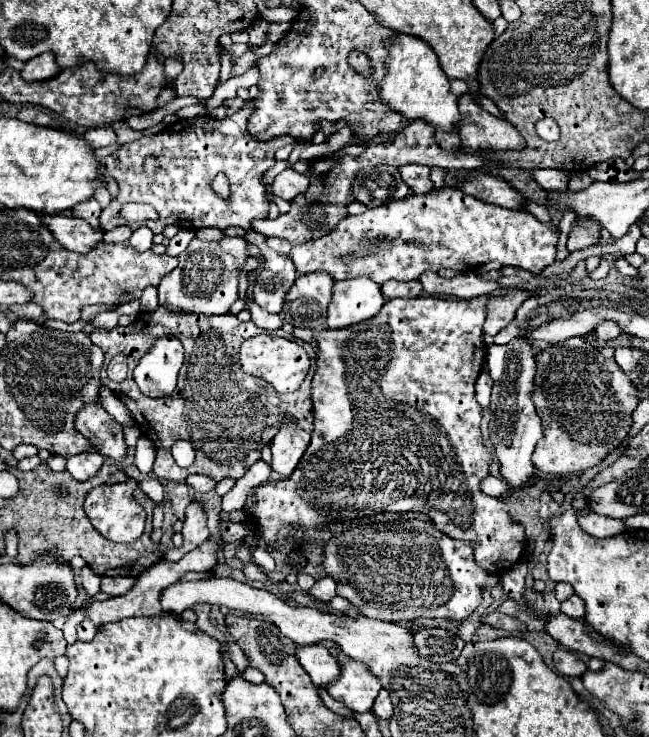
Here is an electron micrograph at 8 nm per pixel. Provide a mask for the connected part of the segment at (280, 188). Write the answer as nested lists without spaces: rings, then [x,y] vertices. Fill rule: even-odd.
[[[285,169],[279,173],[273,181],[273,193],[285,201],[293,201],[299,193],[305,193],[309,189],[309,179],[295,169]]]

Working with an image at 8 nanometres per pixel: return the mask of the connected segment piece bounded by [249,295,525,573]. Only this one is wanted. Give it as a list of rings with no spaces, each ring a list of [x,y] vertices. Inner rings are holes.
[[[481,295],[477,299],[439,299],[439,297],[415,297],[415,299],[391,299],[385,303],[381,313],[377,317],[367,319],[367,323],[357,323],[357,327],[345,327],[345,329],[325,329],[317,335],[317,371],[311,381],[311,401],[313,401],[313,433],[311,433],[311,445],[307,447],[303,459],[299,461],[297,469],[289,479],[283,481],[269,481],[261,487],[257,487],[255,497],[257,503],[251,507],[249,519],[255,519],[255,529],[261,531],[261,535],[273,543],[277,531],[287,523],[303,523],[303,527],[315,527],[321,529],[329,521],[345,521],[345,513],[353,513],[353,519],[367,519],[367,515],[381,515],[381,511],[393,511],[393,515],[401,515],[401,511],[415,511],[425,513],[433,519],[435,527],[453,537],[473,543],[473,555],[481,569],[491,573],[505,573],[511,567],[517,565],[525,551],[525,531],[523,525],[515,523],[509,515],[509,507],[501,499],[493,499],[489,495],[483,495],[479,489],[479,481],[483,481],[489,473],[489,465],[493,461],[493,455],[485,449],[481,441],[479,421],[481,421],[481,405],[475,399],[475,381],[479,373],[483,371],[483,359],[487,355],[487,347],[483,341],[483,321],[487,315],[487,295]]]

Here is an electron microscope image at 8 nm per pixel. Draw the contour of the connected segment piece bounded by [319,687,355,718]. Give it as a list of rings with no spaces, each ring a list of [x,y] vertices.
[[[319,687],[319,697],[321,697],[321,701],[325,704],[327,708],[329,708],[334,713],[337,713],[343,717],[353,718],[355,712],[351,711],[349,708],[345,707],[343,703],[335,701],[333,697],[331,697],[323,687]]]

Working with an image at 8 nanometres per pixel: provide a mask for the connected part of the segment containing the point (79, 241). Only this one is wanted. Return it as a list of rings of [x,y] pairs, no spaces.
[[[43,215],[43,223],[53,237],[69,251],[85,253],[103,241],[103,229],[93,229],[87,221],[67,215]]]

